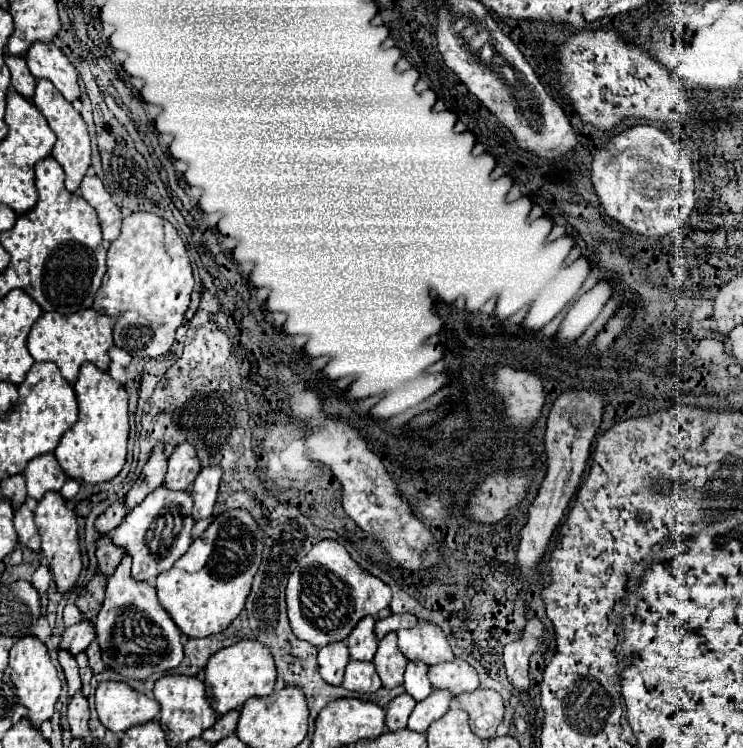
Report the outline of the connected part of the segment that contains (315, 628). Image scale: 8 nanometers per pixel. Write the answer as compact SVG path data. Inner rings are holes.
M336 540L318 542L296 566L288 580L286 604L292 632L296 638L322 648L332 642L342 642L364 616L378 616L392 600L390 588L364 572Z

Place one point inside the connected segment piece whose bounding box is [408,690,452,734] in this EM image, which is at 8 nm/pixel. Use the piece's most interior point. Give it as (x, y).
(436, 704)

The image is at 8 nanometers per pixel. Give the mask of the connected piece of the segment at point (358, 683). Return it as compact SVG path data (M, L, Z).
M350 660L346 666L346 672L344 672L342 686L350 692L356 692L356 694L372 694L372 692L380 690L382 682L380 682L372 662Z

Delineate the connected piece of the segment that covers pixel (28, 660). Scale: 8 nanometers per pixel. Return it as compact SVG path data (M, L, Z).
M26 636L22 640L18 640L12 650L10 650L10 668L12 668L12 684L16 690L16 698L20 702L20 706L28 708L28 720L30 724L40 730L40 724L50 720L54 714L54 704L60 696L60 680L58 680L58 672L48 656L48 648L44 646L44 642L36 640L34 636Z

